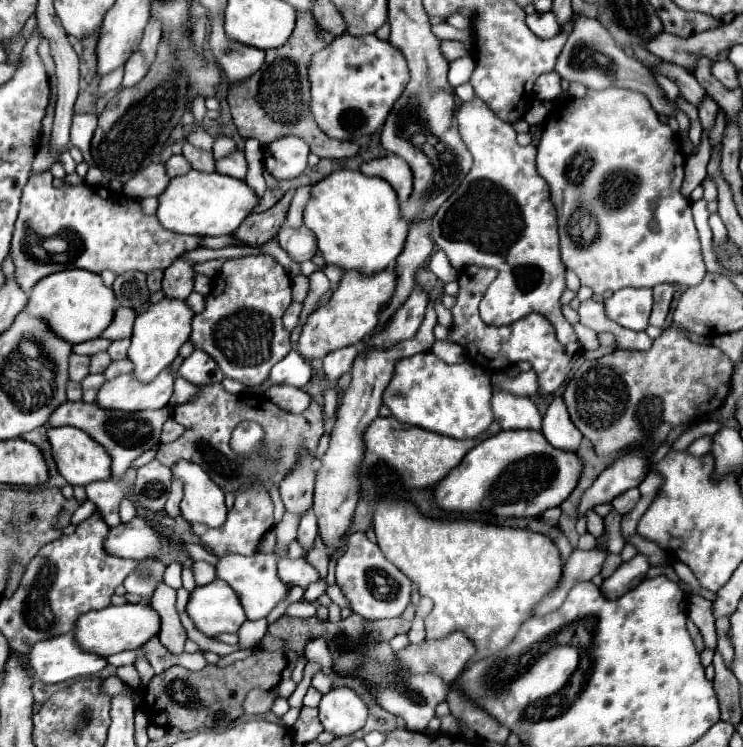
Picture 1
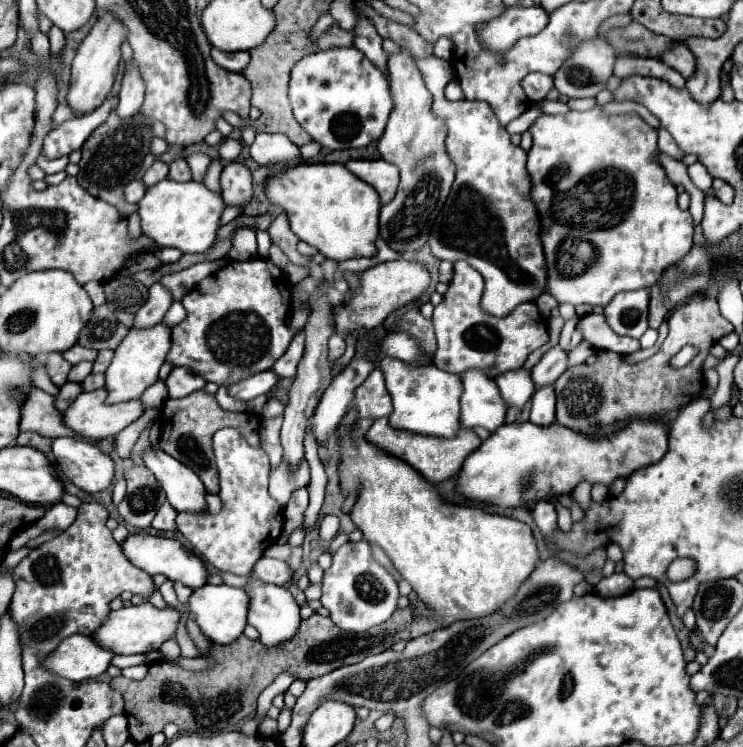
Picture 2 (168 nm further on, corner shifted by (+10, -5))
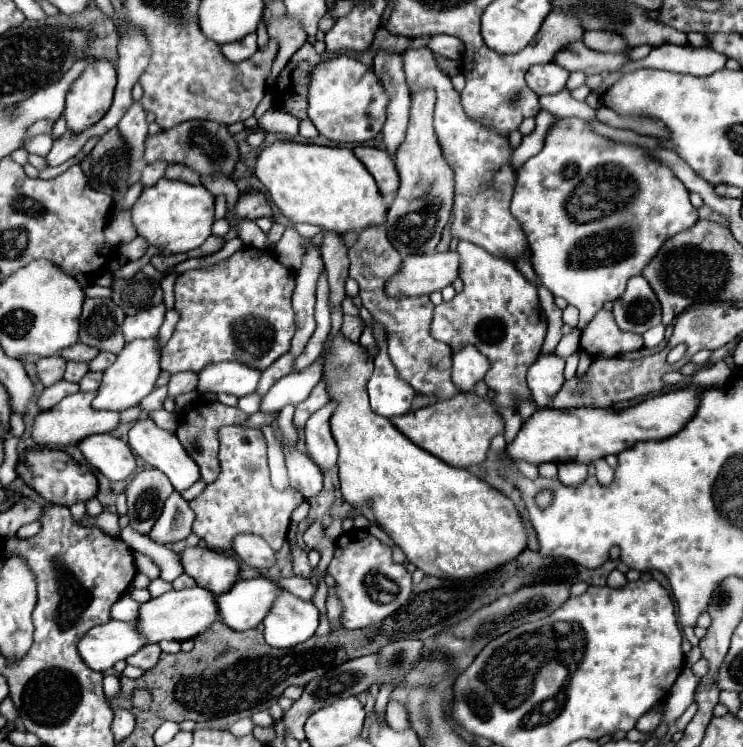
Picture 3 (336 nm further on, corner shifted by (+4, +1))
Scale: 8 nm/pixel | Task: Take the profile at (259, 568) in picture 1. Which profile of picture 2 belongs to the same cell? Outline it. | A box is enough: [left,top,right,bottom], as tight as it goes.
[244,576,302,648]

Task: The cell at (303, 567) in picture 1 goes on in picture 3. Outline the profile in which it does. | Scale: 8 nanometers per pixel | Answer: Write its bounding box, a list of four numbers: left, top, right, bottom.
[234,534,276,570]

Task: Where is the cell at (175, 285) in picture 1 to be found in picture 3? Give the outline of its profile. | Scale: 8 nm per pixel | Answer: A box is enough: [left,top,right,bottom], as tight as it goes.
[122,302,166,342]

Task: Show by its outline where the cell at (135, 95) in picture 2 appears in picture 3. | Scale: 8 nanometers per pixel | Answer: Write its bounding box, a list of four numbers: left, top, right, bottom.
[118,100,148,162]

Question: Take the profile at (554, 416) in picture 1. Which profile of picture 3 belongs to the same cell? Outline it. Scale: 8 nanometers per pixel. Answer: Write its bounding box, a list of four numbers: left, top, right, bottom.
[528,354,564,408]

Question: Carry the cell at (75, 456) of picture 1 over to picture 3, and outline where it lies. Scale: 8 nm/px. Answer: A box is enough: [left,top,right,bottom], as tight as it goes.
[76,434,136,482]

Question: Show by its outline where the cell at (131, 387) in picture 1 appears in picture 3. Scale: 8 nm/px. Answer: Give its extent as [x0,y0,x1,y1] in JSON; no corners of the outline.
[32,392,120,446]

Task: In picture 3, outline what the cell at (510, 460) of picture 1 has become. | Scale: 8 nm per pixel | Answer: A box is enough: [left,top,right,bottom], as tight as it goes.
[506,386,698,466]

